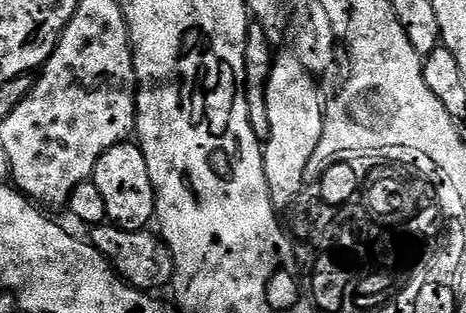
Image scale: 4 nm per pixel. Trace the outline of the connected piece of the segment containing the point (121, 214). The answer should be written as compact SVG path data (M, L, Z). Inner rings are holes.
M139 143L115 144L113 148L106 150L102 154L102 158L98 158L90 182L94 186L98 186L98 191L102 194L102 202L106 204L108 220L115 224L116 227L135 228L137 230L144 230L149 227L148 219L151 221L156 215L156 196L152 192L152 183L146 170L146 158L142 154Z

